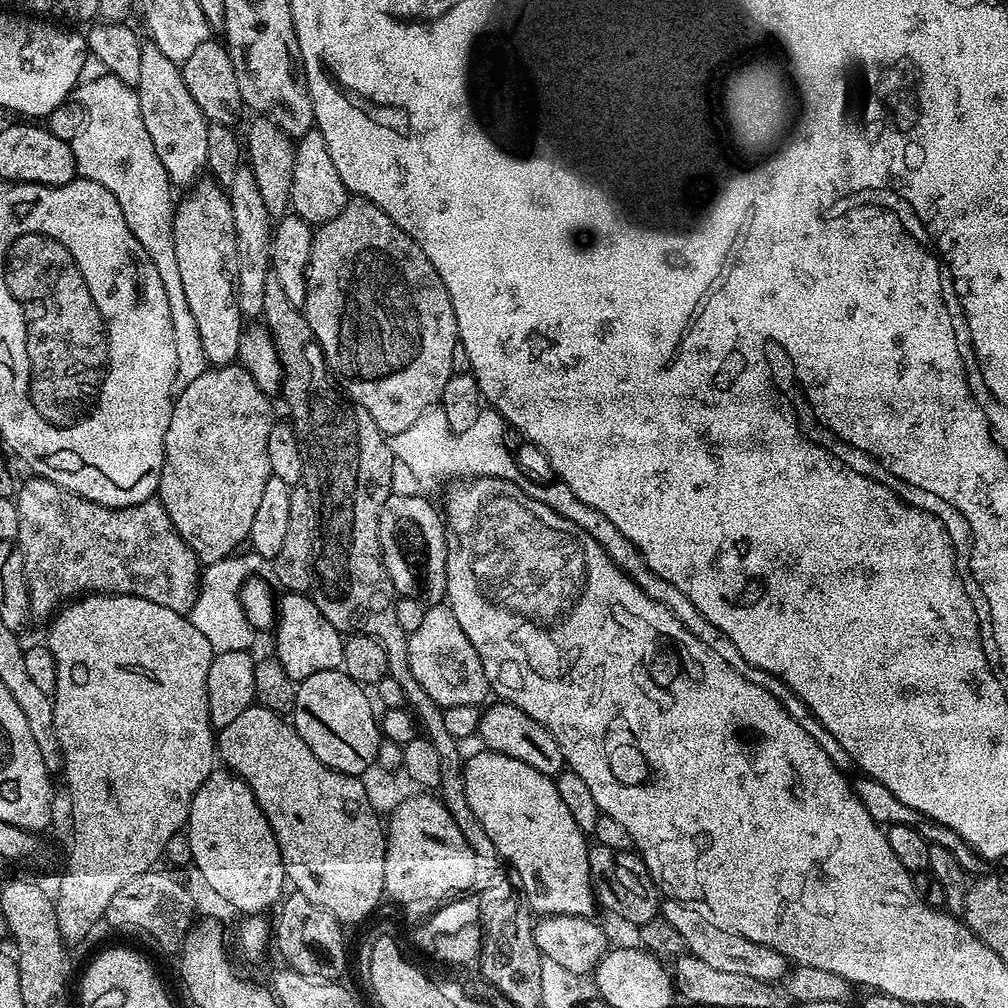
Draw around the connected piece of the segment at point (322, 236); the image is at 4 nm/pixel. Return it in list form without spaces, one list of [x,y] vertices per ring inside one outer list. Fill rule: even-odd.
[[[359,198],[349,199],[342,214],[338,214],[338,218],[330,218],[330,222],[319,225],[313,231],[310,262],[306,270],[306,298],[302,311],[314,338],[322,346],[322,354],[326,358],[328,369],[332,371],[333,377],[346,393],[347,399],[361,404],[370,414],[370,418],[374,418],[378,430],[383,432],[385,437],[391,438],[394,434],[402,434],[402,430],[406,430],[406,426],[410,426],[410,422],[414,422],[414,418],[418,418],[418,414],[433,407],[439,401],[446,382],[453,376],[451,363],[458,337],[450,294],[446,290],[438,270],[434,270],[430,258],[426,258],[426,254],[422,254],[422,246],[418,246],[418,242],[414,242],[414,238],[410,238],[410,234],[406,234],[406,230],[399,228],[394,222],[394,218],[390,218],[390,214],[386,214],[386,210],[374,206],[374,202]]]

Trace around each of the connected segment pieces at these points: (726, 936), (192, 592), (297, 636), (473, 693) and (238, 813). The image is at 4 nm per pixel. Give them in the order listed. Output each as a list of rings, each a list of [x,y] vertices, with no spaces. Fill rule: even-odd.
[[[665,899],[660,905],[660,916],[670,922],[678,934],[682,934],[682,942],[686,942],[688,952],[714,966],[714,970],[727,970],[729,974],[746,974],[747,977],[771,982],[779,981],[790,971],[790,961],[781,952],[765,944],[750,942],[750,938],[742,938],[742,934],[722,930],[722,926],[715,924],[711,916],[702,911],[701,905],[693,901]]]
[[[38,475],[31,479],[19,485],[14,499],[18,510],[16,540],[24,556],[33,617],[51,617],[65,602],[85,594],[137,596],[146,598],[146,602],[158,602],[158,606],[166,606],[166,610],[191,612],[198,598],[202,565],[194,550],[190,550],[178,534],[174,522],[170,522],[170,514],[166,514],[159,499],[153,498],[125,508],[107,508]]]
[[[285,591],[284,597],[278,600],[278,615],[275,621],[276,652],[274,659],[297,682],[310,678],[310,674],[318,674],[322,670],[337,671],[344,663],[345,637],[326,618],[322,618],[322,610],[312,600],[311,595],[303,592]]]
[[[437,602],[425,607],[418,630],[408,633],[408,649],[410,671],[440,708],[480,706],[489,699],[490,689],[486,670],[482,670],[482,658],[478,658],[478,650],[474,650],[462,626],[458,626],[458,618],[454,618],[454,610],[447,603]]]
[[[214,770],[202,782],[194,794],[188,811],[186,831],[190,838],[190,854],[194,868],[200,871],[208,888],[220,900],[225,900],[232,908],[237,908],[244,916],[259,916],[267,913],[267,908],[275,909],[285,895],[286,877],[284,863],[280,857],[280,847],[272,833],[264,811],[258,806],[250,786],[241,776],[231,770]]]

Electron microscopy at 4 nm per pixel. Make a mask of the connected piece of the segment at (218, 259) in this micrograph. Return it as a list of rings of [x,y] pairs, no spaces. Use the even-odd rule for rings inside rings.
[[[212,178],[197,180],[181,196],[184,197],[181,200],[179,197],[176,204],[176,212],[172,215],[172,233],[174,234],[174,254],[178,257],[178,275],[182,278],[182,291],[186,293],[186,302],[190,306],[190,314],[194,314],[194,323],[198,325],[198,338],[202,338],[202,350],[204,351],[205,361],[212,366],[231,364],[239,357],[240,340],[244,337],[246,331],[245,324],[242,324],[244,320],[240,311],[240,303],[238,302],[238,242],[236,241],[236,231],[234,230],[232,201],[229,193]]]

